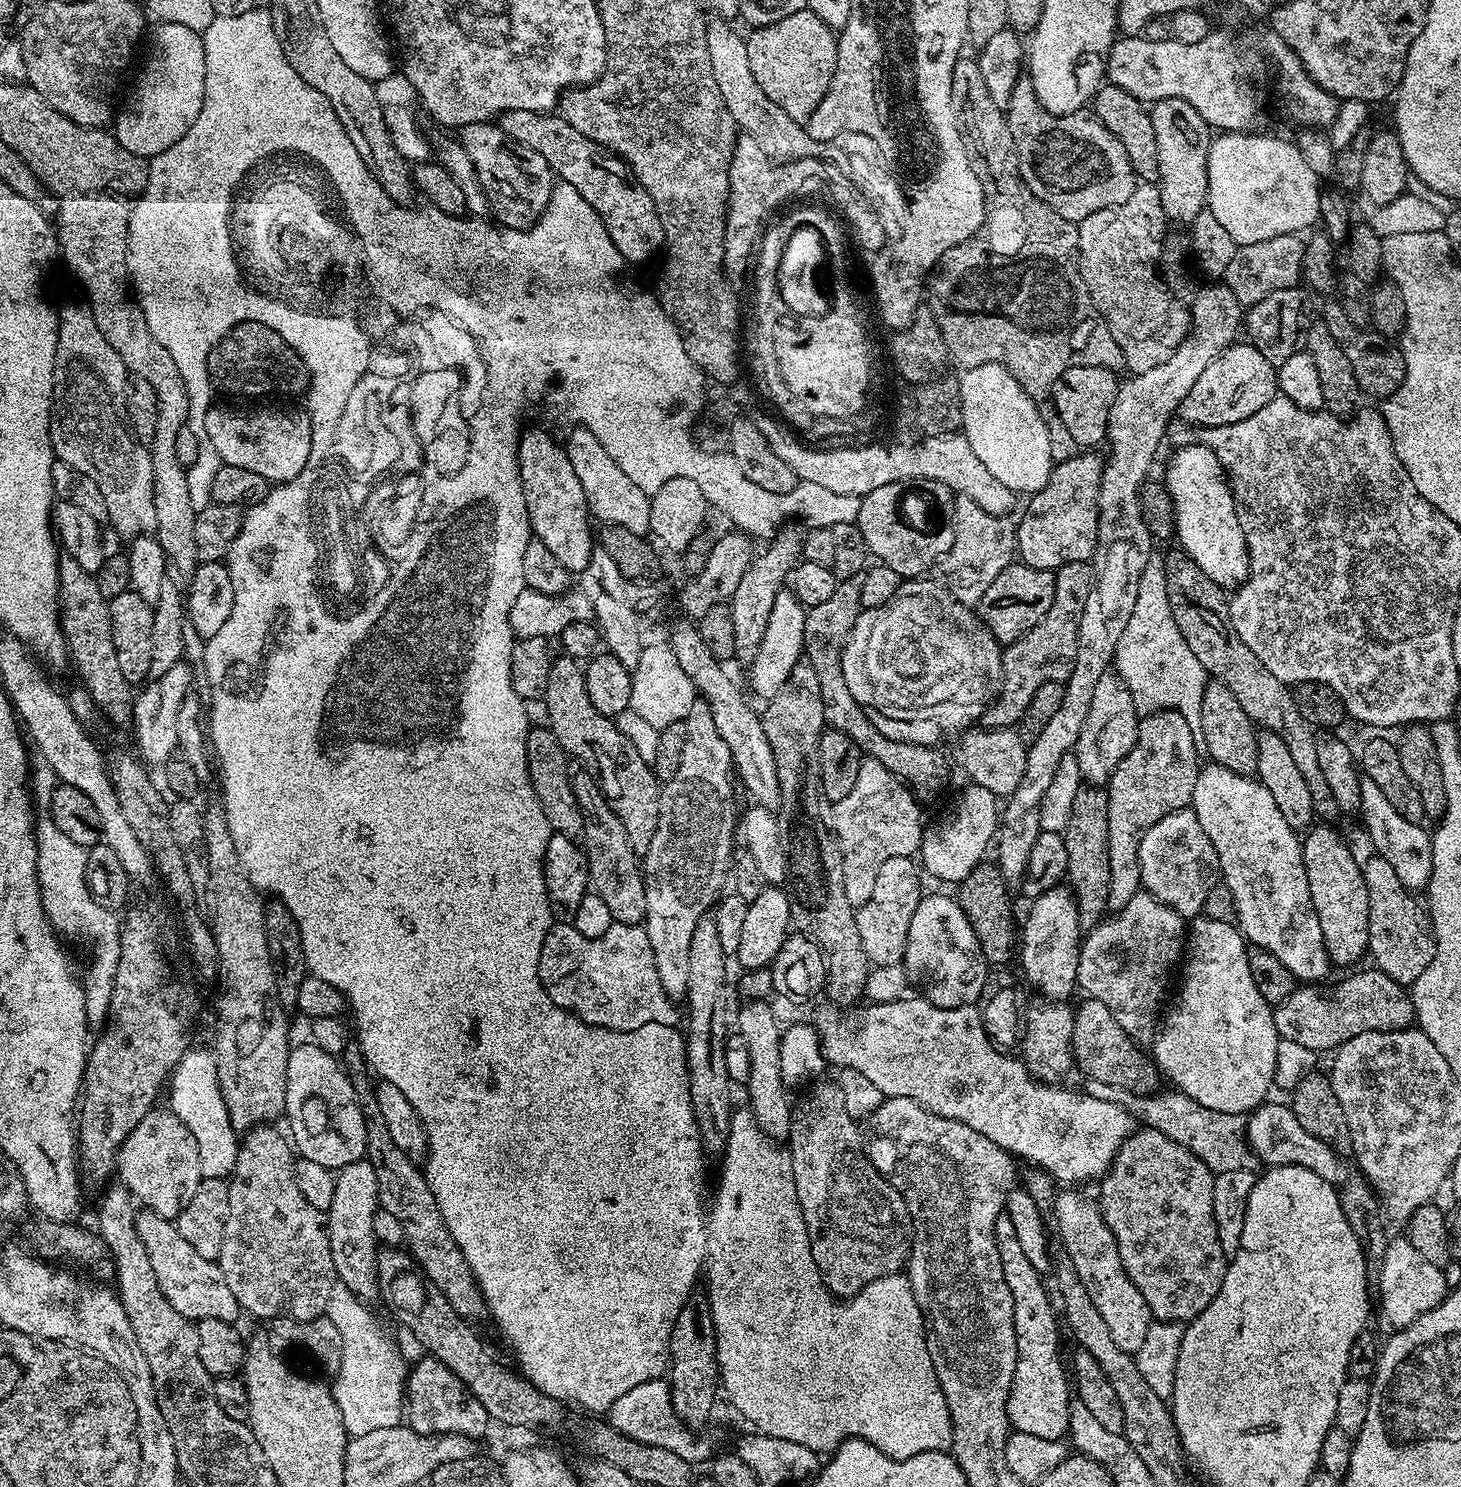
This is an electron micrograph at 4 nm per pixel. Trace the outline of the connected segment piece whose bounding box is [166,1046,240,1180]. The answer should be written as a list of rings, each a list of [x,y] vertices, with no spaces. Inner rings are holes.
[[[189,1047],[170,1077],[170,1088],[171,1084],[172,1090],[166,1094],[172,1099],[170,1111],[186,1126],[186,1130],[190,1130],[190,1134],[194,1134],[194,1142],[198,1142],[201,1177],[206,1180],[231,1177],[236,1169],[240,1140],[236,1127],[230,1122],[230,1114],[222,1098],[215,1051],[211,1047]]]

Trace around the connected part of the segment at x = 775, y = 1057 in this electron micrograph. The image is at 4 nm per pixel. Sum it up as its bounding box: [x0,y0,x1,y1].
[734,1000,793,1142]

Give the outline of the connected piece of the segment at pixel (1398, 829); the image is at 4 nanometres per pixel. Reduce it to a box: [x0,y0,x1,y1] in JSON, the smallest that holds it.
[1359,775,1432,894]

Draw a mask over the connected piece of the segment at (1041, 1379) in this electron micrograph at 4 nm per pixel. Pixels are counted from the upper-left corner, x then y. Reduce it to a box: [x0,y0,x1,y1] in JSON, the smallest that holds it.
[996,1214,1070,1440]

